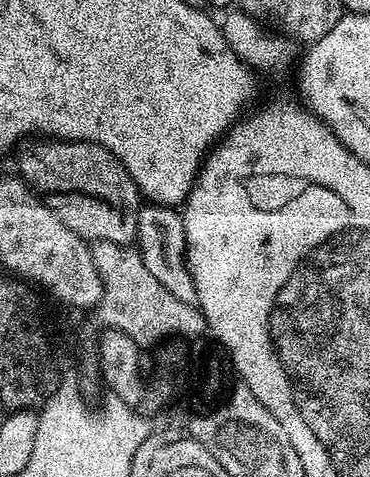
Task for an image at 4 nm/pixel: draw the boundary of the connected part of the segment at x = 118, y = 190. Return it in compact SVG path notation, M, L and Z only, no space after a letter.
M42 137L27 142L17 155L17 174L72 233L87 241L112 241L123 245L137 240L138 211L144 203L128 169L124 169L108 149L95 143Z

